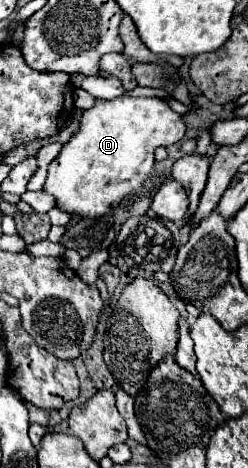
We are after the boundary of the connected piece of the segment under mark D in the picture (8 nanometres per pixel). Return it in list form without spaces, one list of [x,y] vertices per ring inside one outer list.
[[[119,96],[113,100],[97,100],[93,108],[85,110],[81,118],[79,132],[63,146],[61,154],[49,164],[49,174],[43,186],[45,194],[51,194],[57,202],[57,208],[85,218],[109,216],[119,208],[127,208],[135,196],[145,192],[145,184],[155,176],[155,148],[169,148],[177,144],[185,134],[183,116],[173,112],[159,98],[133,98]]]

